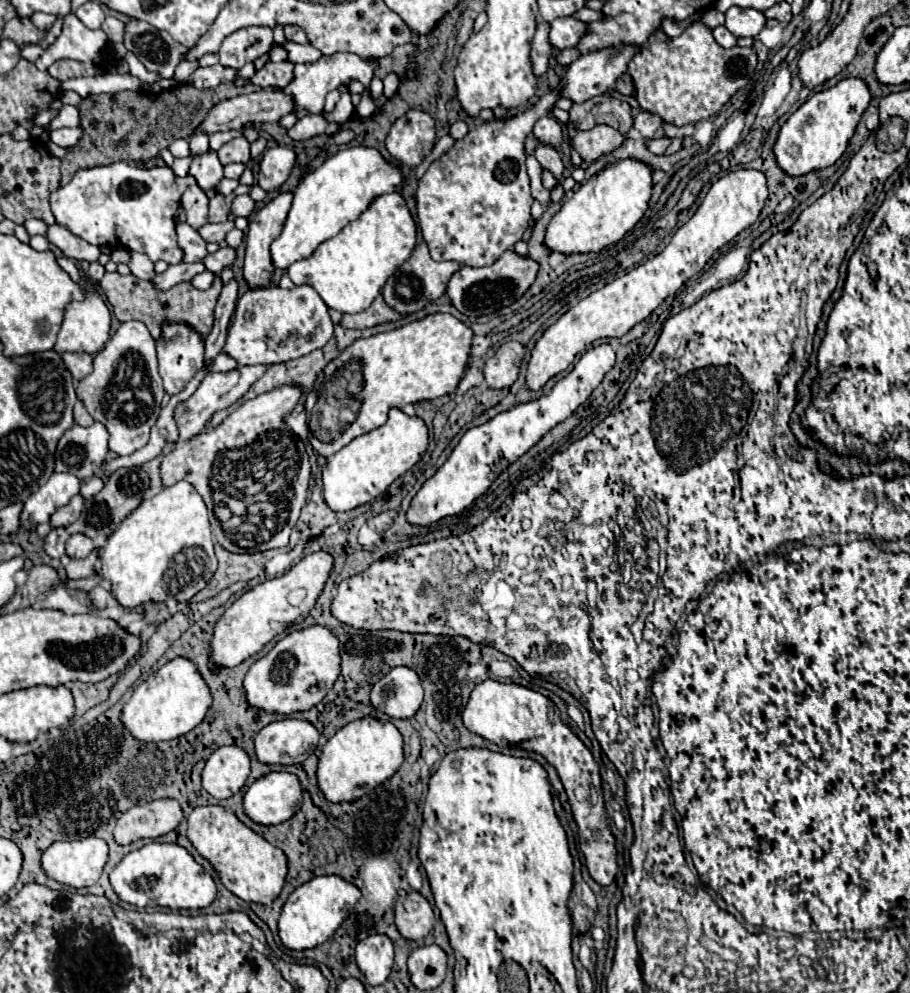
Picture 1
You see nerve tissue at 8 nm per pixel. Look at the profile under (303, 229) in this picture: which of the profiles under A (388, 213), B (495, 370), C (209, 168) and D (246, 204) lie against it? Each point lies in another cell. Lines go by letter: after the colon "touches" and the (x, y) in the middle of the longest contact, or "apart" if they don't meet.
A: touches (342, 227)
B: apart
C: apart
D: apart

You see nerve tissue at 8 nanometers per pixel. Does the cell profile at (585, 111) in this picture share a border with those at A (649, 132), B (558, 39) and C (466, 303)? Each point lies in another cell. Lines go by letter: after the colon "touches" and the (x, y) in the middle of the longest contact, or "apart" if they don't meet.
A: touches (633, 118)
B: apart
C: apart

